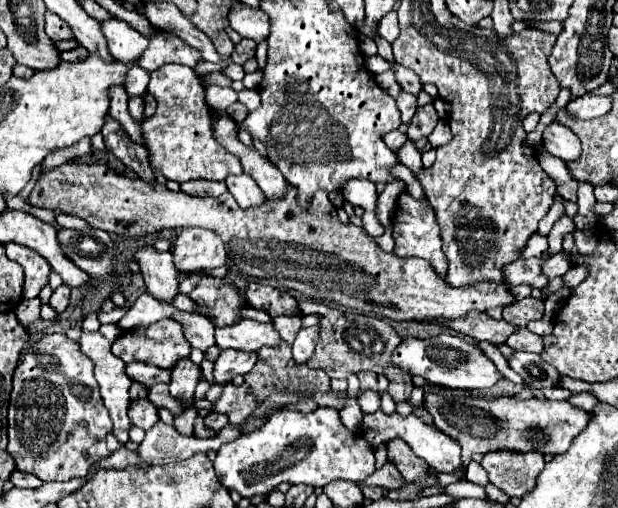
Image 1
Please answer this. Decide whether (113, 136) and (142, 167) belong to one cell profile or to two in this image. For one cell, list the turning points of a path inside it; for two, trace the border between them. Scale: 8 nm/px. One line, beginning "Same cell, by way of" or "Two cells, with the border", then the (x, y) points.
Same cell, by way of (139, 151), (143, 166)

